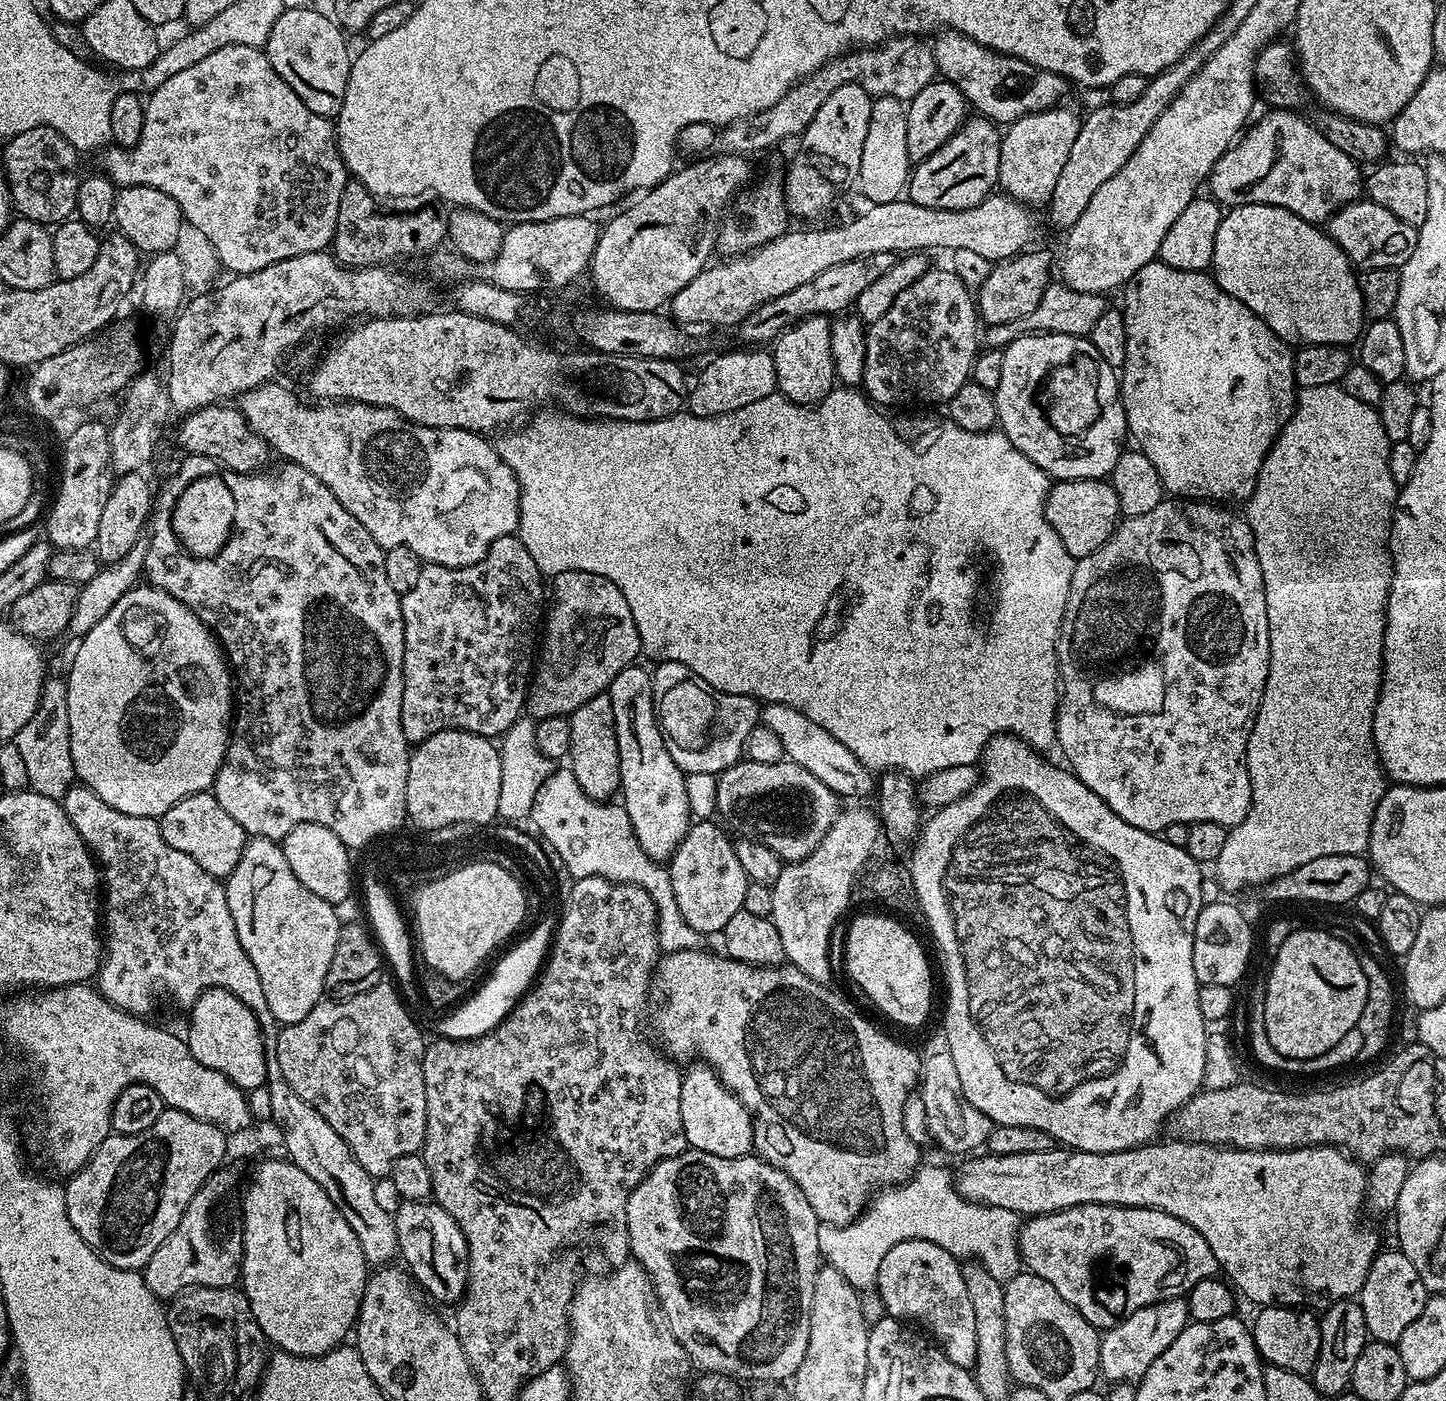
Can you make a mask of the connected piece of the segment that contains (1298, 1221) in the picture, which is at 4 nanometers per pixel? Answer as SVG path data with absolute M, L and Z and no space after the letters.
M1168 1138L1165 1144L1149 1142L1138 1148L1127 1148L1121 1152L1078 1152L1063 1146L1054 1146L1050 1150L1042 1150L1042 1154L1006 1154L994 1156L983 1154L977 1160L965 1159L964 1165L954 1176L958 1194L975 1204L986 1206L1002 1206L1002 1210L1014 1210L1021 1217L1045 1216L1051 1212L1061 1212L1083 1204L1117 1204L1123 1208L1153 1208L1166 1214L1174 1214L1174 1218L1182 1218L1202 1238L1206 1238L1206 1246L1214 1250L1214 1258L1220 1264L1223 1275L1230 1281L1233 1289L1241 1297L1253 1300L1256 1306L1307 1306L1312 1310L1323 1310L1336 1304L1339 1300L1351 1300L1359 1297L1362 1286L1366 1282L1366 1274L1370 1274L1370 1266L1374 1262L1382 1244L1372 1228L1367 1228L1360 1221L1360 1211L1365 1211L1364 1191L1368 1185L1368 1173L1361 1161L1348 1155L1347 1151L1320 1144L1317 1148L1286 1148L1283 1150L1242 1150L1226 1148L1219 1144L1195 1144L1189 1140Z

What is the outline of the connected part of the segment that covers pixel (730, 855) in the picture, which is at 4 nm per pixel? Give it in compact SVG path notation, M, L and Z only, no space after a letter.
M693 823L667 865L678 910L689 926L701 934L723 933L726 922L743 908L750 883L742 862L738 862L733 837L721 828L716 824Z

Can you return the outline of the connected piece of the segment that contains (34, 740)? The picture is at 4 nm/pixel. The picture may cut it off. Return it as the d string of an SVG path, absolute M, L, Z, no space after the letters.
M45 679L44 689L38 702L38 710L34 710L34 718L30 718L30 722L26 722L26 726L22 726L22 730L18 730L14 741L18 746L18 750L22 753L26 765L28 788L38 794L46 794L46 798L54 798L59 801L63 801L64 795L71 790L76 780L74 758L70 754L70 710L66 706L67 693L68 686L63 679Z

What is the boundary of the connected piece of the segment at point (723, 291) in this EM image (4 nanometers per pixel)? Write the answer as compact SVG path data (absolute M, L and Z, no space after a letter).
M1007 194L987 196L985 200L978 202L978 206L970 206L966 210L938 210L930 206L918 206L907 198L885 204L873 204L865 209L861 216L856 216L845 224L836 224L833 228L812 228L809 232L789 230L750 253L724 258L721 264L713 263L699 272L682 290L678 290L678 294L670 302L670 309L672 308L673 312L671 315L684 326L693 326L692 324L717 324L720 328L728 328L731 324L732 327L739 326L749 314L758 310L766 302L774 298L782 298L782 294L790 294L790 290L798 290L798 286L806 286L810 278L818 278L822 270L830 270L830 266L842 266L842 262L860 260L863 256L883 252L924 254L929 251L927 248L953 248L956 252L969 252L972 256L992 260L988 262L1003 262L1020 255L1031 245L1028 243L1036 236L1033 209Z

